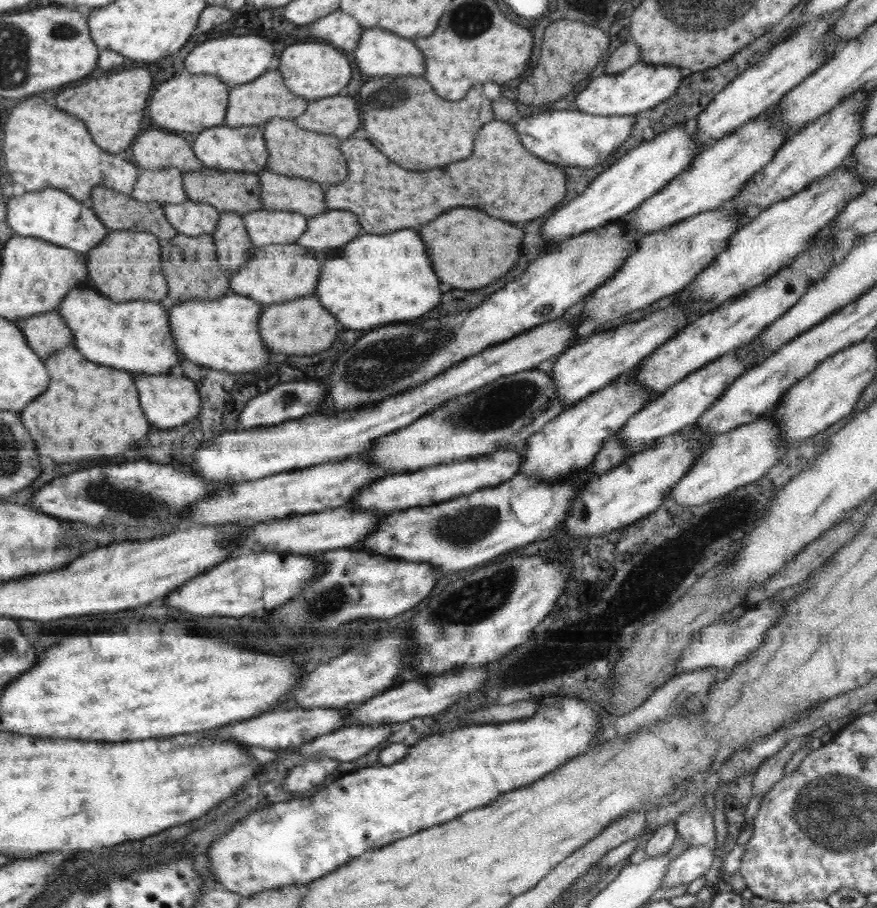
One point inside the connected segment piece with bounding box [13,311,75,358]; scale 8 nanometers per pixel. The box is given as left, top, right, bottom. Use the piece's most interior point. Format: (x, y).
(48, 332)

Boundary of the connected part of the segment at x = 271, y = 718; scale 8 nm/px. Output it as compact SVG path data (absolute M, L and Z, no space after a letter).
M280 708L276 712L267 712L258 716L258 718L250 718L248 722L236 722L230 726L224 726L218 732L220 740L234 740L234 742L242 742L246 747L262 747L272 750L286 750L288 748L298 747L300 744L308 740L314 740L318 736L332 733L340 730L345 726L344 708L309 708L309 709L284 709Z

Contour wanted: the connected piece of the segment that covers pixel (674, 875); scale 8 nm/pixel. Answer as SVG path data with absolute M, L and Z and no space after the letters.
M714 841L707 842L700 846L693 846L686 852L675 856L665 877L660 883L660 889L688 885L699 876L704 875L712 866L715 849Z

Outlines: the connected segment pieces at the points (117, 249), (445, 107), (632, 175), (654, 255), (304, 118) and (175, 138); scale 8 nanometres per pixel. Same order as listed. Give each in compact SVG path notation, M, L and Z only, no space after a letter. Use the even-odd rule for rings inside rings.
M116 230L108 233L107 238L98 247L87 253L88 272L91 273L90 282L94 289L116 302L140 300L161 303L168 295L168 286L161 272L161 243L161 238L150 232Z
M384 76L366 82L358 96L358 108L364 116L364 128L370 144L386 154L392 162L408 170L440 168L444 164L468 158L472 154L476 132L486 122L495 119L491 100L484 95L482 84L475 84L460 102L450 102L442 100L423 76ZM426 126L430 128L432 136L426 136Z
M693 122L680 123L675 127L661 132L651 141L640 144L630 150L618 162L606 166L602 174L575 198L558 208L542 226L542 238L550 241L550 248L567 238L591 231L592 228L604 226L612 221L624 218L640 206L646 199L662 190L675 176L678 176L699 153L699 144L695 141L692 131L696 129Z
M726 201L712 211L699 212L638 240L637 250L624 261L614 277L600 285L596 291L590 292L581 302L578 313L574 313L573 327L579 340L592 337L606 322L684 291L721 254L728 239L752 220L752 215L748 214L748 218L744 215L739 217L733 213L733 202Z
M346 93L308 102L306 112L295 123L304 130L320 134L340 134L338 128L344 126L342 134L348 138L360 124L358 108L354 98ZM344 122L344 124L342 124Z
M151 129L140 133L132 146L134 160L145 169L178 168L182 172L200 172L203 164L180 134Z

